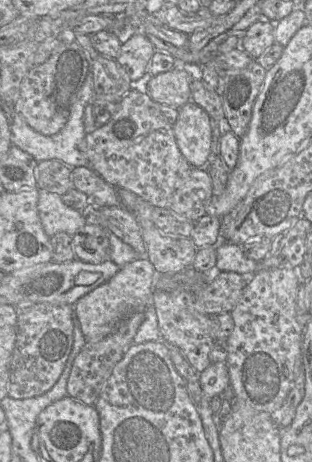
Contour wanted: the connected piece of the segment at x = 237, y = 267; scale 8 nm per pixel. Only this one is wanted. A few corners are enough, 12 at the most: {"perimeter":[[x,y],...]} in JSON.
{"perimeter":[[219,242],[214,272],[251,276],[258,262],[241,245]]}

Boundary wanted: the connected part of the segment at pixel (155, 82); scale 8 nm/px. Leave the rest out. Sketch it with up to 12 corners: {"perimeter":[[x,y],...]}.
{"perimeter":[[177,64],[150,77],[147,94],[180,109],[191,101],[193,73]]}

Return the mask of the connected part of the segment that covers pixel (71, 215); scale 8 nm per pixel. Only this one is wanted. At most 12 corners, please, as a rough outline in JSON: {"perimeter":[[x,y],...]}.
{"perimeter":[[39,189],[37,210],[48,237],[73,236],[86,224],[58,194]]}

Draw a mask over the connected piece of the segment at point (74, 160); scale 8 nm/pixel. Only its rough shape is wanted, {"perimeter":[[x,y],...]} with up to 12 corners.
{"perimeter":[[92,67],[57,134],[45,136],[20,113],[10,118],[11,144],[37,162],[56,159],[91,169],[83,152],[84,109],[94,97]]}

